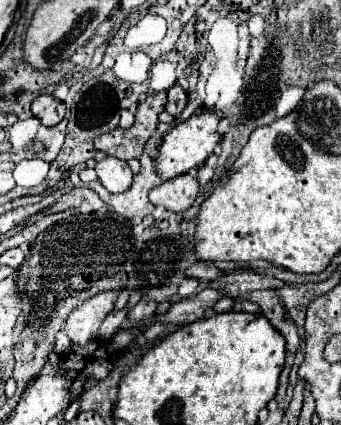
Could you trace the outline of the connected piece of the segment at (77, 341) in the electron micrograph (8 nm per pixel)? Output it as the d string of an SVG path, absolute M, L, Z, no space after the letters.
M105 291L91 299L87 299L79 309L75 309L65 325L65 333L69 335L71 343L77 347L85 347L91 339L97 337L97 331L103 323L103 319L113 311L117 293Z

